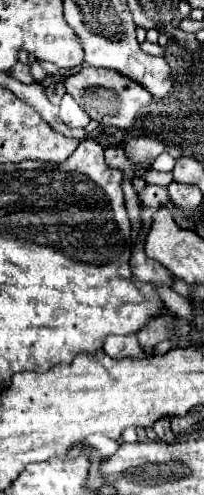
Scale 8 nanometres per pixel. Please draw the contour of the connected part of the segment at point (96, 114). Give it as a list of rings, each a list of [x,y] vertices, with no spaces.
[[[83,68],[77,74],[69,76],[65,82],[67,94],[75,98],[75,102],[87,112],[87,116],[101,126],[117,126],[123,132],[131,132],[135,122],[147,116],[153,96],[135,80],[119,74],[117,70],[107,68]]]

